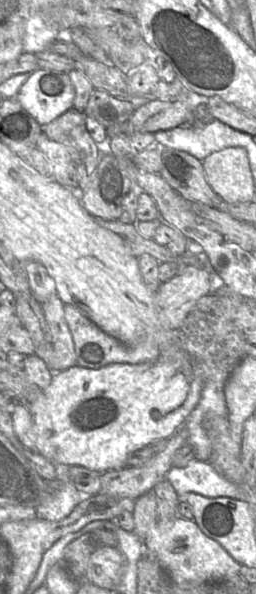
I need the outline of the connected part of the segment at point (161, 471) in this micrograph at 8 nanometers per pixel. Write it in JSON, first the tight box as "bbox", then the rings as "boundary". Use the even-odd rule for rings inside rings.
{"bbox":[99,426,187,500],"boundary":[[[183,426],[167,441],[164,450],[141,467],[128,467],[101,473],[99,495],[136,500],[161,481],[173,467],[174,454],[187,444],[187,429]]]}

